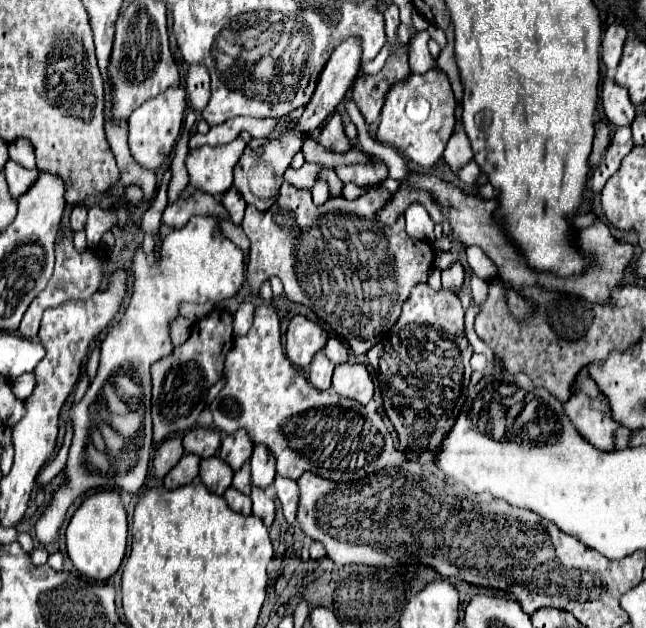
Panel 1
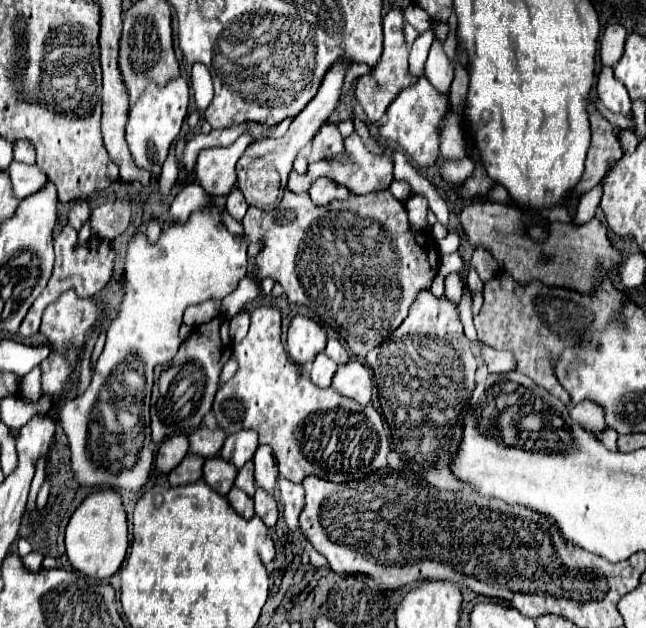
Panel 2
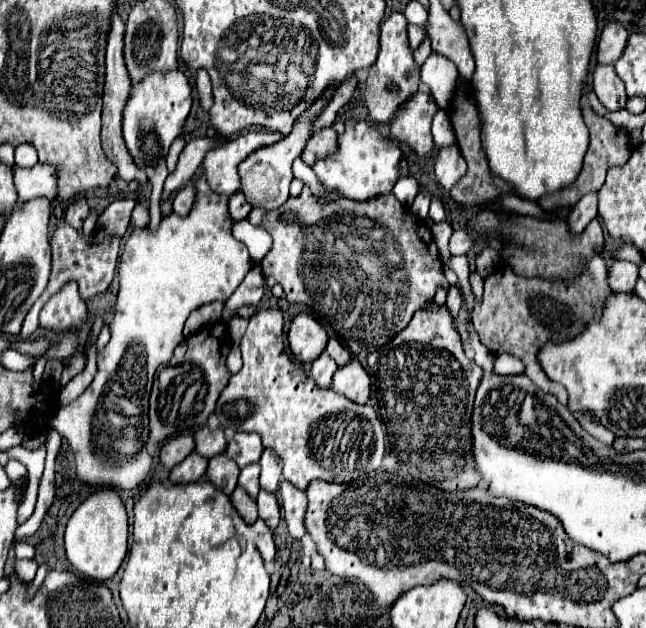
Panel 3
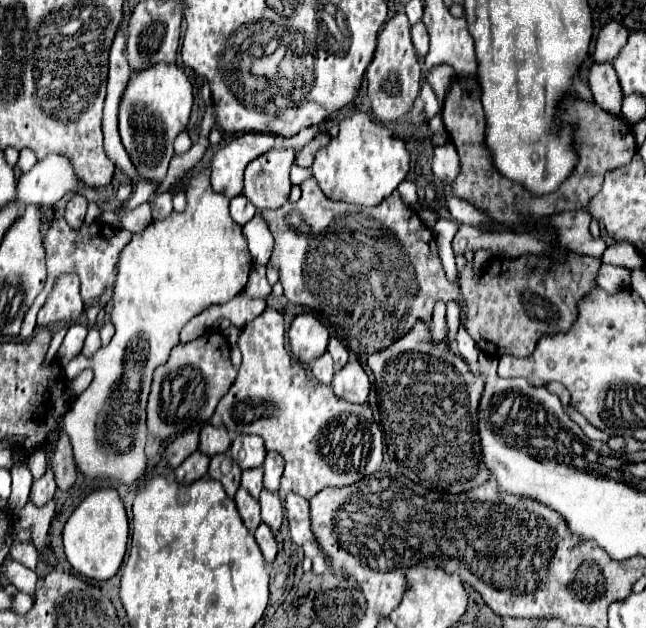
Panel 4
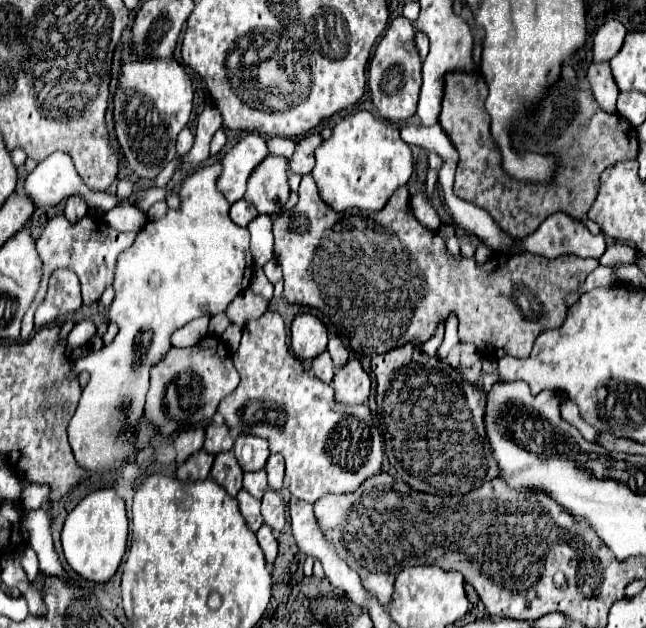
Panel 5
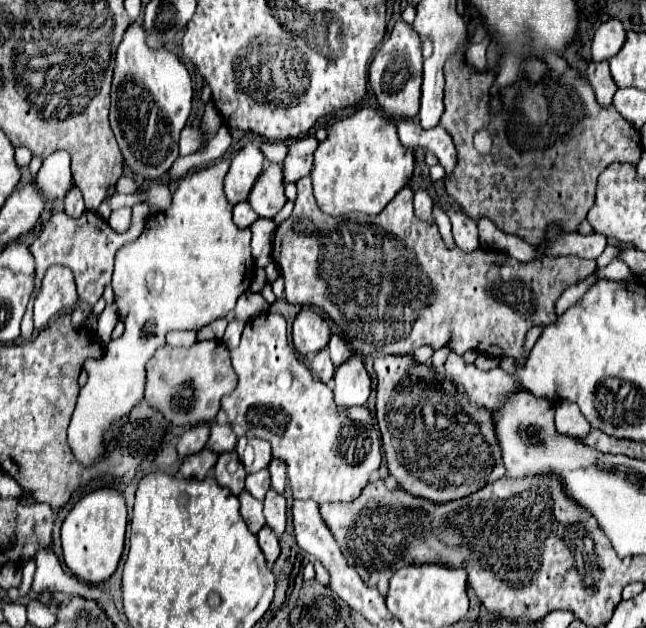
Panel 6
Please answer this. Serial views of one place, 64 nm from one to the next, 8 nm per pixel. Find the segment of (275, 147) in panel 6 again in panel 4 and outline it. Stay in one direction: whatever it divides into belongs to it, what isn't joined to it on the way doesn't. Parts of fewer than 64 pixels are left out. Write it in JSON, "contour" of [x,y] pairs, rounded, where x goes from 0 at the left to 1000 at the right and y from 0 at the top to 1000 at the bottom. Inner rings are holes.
{"contour":[[[483,197],[483,201],[477,201],[477,204],[467,204],[458,217],[440,223],[437,232],[449,232],[449,229],[452,229],[458,239],[464,239],[464,236],[471,236],[495,207],[498,207],[498,197]]]}

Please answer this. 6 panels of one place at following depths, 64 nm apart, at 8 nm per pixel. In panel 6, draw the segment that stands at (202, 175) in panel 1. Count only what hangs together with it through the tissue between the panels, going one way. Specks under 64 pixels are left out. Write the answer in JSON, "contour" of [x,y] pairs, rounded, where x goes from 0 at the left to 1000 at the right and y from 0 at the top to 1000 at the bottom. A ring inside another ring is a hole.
{"contour":[[[387,223],[378,236],[362,242],[362,248],[356,252],[353,277],[347,283],[347,309],[356,325],[384,315],[390,290],[396,287],[396,277],[402,277],[409,264],[412,264],[412,248],[396,223]]]}

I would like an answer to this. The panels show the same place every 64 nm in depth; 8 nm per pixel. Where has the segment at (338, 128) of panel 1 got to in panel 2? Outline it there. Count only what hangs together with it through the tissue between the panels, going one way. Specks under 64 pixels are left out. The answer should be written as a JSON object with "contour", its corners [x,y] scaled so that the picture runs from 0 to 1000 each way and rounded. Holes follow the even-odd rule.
{"contour":[[[505,194],[498,207],[483,223],[483,242],[477,248],[477,258],[492,258],[505,252],[517,252],[533,242],[533,220],[520,197]]]}

